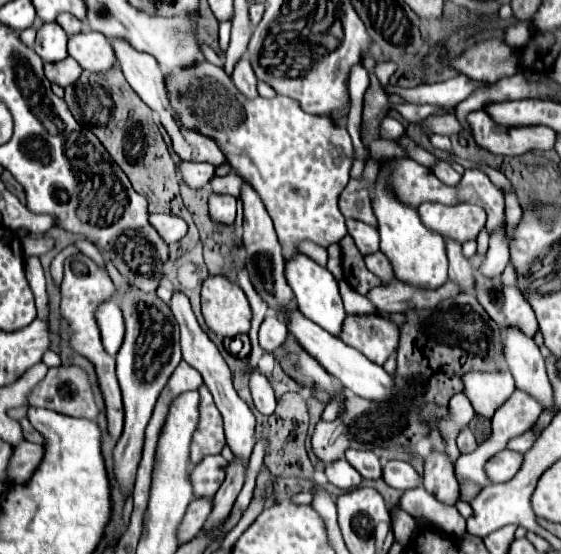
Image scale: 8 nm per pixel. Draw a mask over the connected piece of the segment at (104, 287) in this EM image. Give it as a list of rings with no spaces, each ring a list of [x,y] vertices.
[[[73,253],[71,257],[65,259],[65,277],[61,283],[61,317],[65,317],[69,321],[71,347],[79,355],[83,355],[95,363],[95,371],[99,377],[105,405],[107,405],[109,433],[117,439],[123,431],[123,403],[121,403],[121,389],[119,389],[119,383],[115,377],[115,357],[105,353],[105,349],[101,345],[99,327],[97,327],[95,315],[93,315],[97,305],[107,301],[113,295],[113,291],[115,291],[115,287],[113,287],[109,273],[103,267],[99,267],[91,257],[87,257],[85,253]]]

